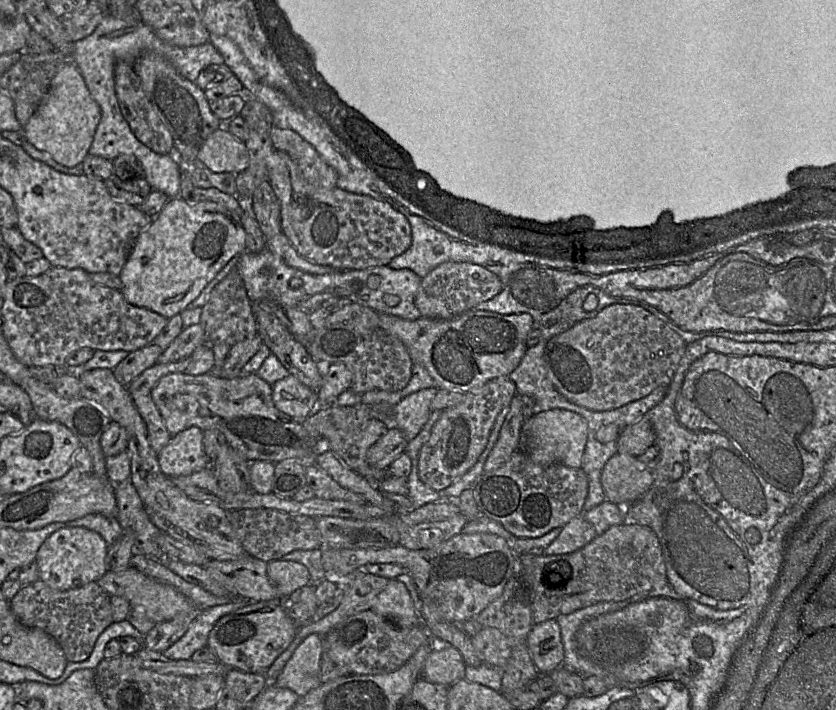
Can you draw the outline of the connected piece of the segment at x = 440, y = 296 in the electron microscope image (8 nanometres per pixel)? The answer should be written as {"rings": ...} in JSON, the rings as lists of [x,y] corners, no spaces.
{"rings":[[[449,261],[438,265],[421,279],[414,303],[422,317],[450,319],[492,299],[501,289],[499,278],[483,266]]]}

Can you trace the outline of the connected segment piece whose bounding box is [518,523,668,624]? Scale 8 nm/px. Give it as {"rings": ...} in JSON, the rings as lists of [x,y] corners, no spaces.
{"rings":[[[633,524],[611,526],[577,551],[567,554],[518,557],[525,584],[531,593],[534,624],[603,601],[622,601],[668,583],[660,542],[648,527]]]}

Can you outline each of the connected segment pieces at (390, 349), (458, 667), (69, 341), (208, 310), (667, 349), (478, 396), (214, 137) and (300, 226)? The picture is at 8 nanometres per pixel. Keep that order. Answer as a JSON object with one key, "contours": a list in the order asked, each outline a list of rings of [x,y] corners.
{"contours":[[[[354,302],[330,314],[306,348],[322,370],[326,365],[344,364],[352,372],[350,389],[359,395],[371,390],[398,391],[411,378],[413,362],[405,345],[382,328],[378,312]]],[[[439,643],[429,653],[422,677],[447,687],[465,678],[466,664],[461,653],[452,645]]],[[[51,266],[38,276],[7,280],[1,307],[2,332],[17,360],[27,367],[66,366],[66,358],[80,348],[132,352],[154,341],[168,319],[147,308],[128,303],[120,290],[100,285],[83,269]]],[[[233,268],[211,291],[209,299],[202,306],[200,324],[204,328],[207,344],[223,342],[234,346],[258,334],[253,303],[236,268]]],[[[613,304],[594,318],[583,320],[554,336],[546,345],[547,374],[555,389],[568,401],[591,411],[608,411],[639,400],[660,386],[669,386],[687,343],[668,324],[645,308]]],[[[499,377],[466,392],[462,401],[442,410],[428,441],[419,452],[420,480],[430,488],[442,491],[469,471],[485,449],[498,414],[509,407],[515,395],[515,383],[509,377]]],[[[225,126],[215,130],[204,141],[197,160],[216,173],[238,174],[249,165],[245,143],[233,136]]],[[[274,150],[267,158],[268,182],[278,198],[280,204],[281,229],[284,235],[289,239],[298,254],[302,257],[319,265],[330,266],[336,270],[362,270],[376,266],[387,266],[396,256],[404,253],[411,246],[412,236],[411,227],[404,215],[392,208],[385,202],[379,202],[370,196],[354,194],[344,191],[338,187],[331,189],[317,188],[309,184],[300,173],[296,164],[291,158],[282,151]]]]}

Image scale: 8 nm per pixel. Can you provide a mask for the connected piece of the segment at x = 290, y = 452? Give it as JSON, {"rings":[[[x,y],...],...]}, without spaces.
{"rings":[[[173,372],[160,378],[150,394],[171,437],[192,426],[202,431],[218,429],[223,433],[227,443],[247,461],[264,460],[278,463],[293,458],[305,466],[307,463],[315,462],[315,455],[322,448],[322,440],[310,436],[303,428],[301,420],[295,420],[275,407],[272,400],[272,385],[256,373],[225,379],[210,372],[201,375]]]}

